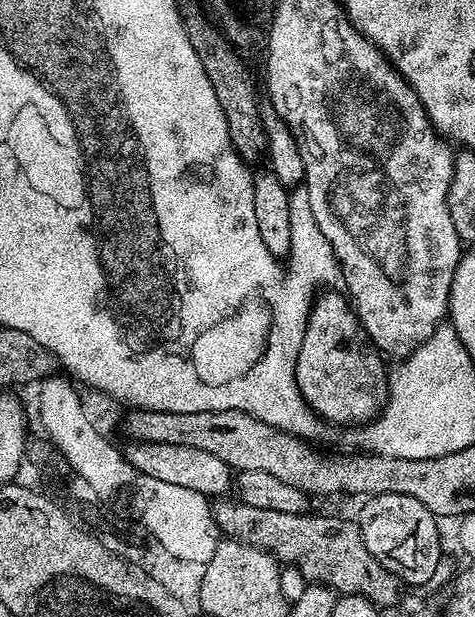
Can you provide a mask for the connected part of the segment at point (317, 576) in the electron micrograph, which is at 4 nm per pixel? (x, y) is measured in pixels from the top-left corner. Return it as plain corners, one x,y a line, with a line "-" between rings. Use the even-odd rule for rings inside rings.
217,500
212,503
214,522
225,538
236,538
239,542
268,550
278,563
288,564
301,572
306,583
327,586
338,595
367,592
365,588
359,588
359,582
365,582
365,562
361,564
353,560
353,550
349,550
351,544
335,544
333,534
329,534
329,530
321,530
318,519
311,518
310,513
271,512
268,508
251,508
251,504
240,500
225,501
229,500

